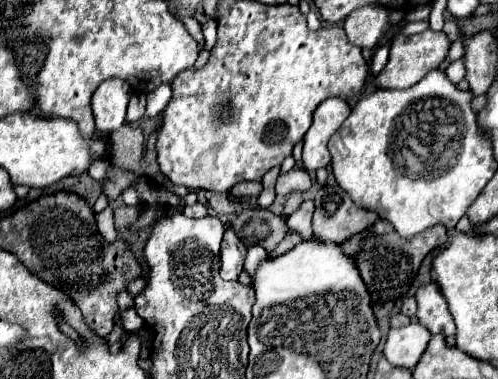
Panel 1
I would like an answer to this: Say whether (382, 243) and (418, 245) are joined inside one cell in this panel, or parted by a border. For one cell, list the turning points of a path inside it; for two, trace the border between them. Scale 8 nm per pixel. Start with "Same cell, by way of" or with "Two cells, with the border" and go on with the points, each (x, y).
Same cell, by way of (400, 245)

